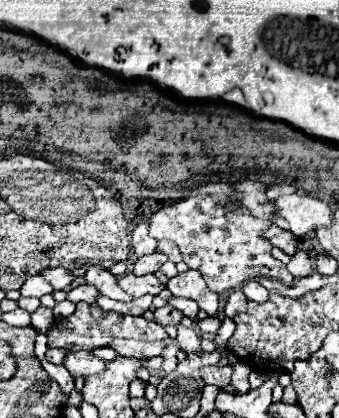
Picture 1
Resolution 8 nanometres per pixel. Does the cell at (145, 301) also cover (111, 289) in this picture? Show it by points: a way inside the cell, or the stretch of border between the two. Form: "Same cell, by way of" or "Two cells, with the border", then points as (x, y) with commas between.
Two cells, with the border (99, 294), (105, 295), (110, 299), (123, 302), (130, 302), (132, 301), (132, 299), (135, 298)

